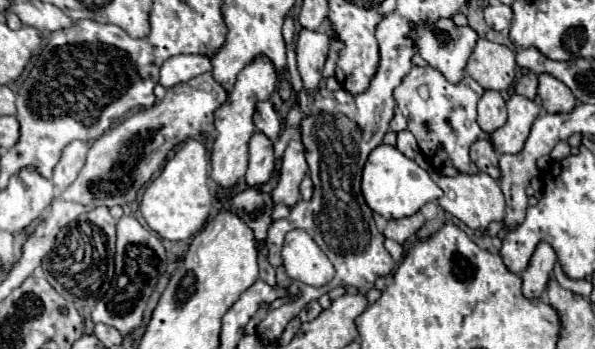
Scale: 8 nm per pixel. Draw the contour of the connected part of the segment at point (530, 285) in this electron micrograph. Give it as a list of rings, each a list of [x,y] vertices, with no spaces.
[[[542,241],[538,243],[528,267],[522,271],[522,293],[530,297],[540,297],[542,291],[548,285],[548,279],[552,275],[552,267],[556,263],[556,253],[550,247],[550,243]]]

